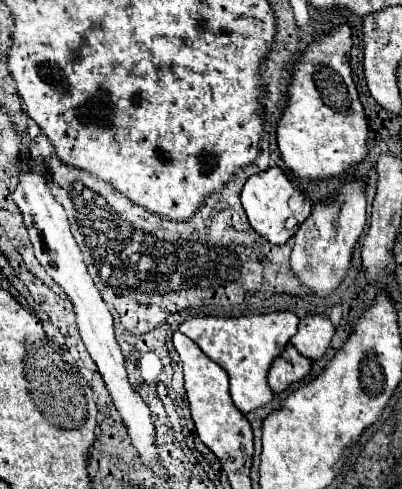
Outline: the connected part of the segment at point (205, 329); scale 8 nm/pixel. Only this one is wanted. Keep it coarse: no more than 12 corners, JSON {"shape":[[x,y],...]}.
{"shape":[[293,311],[195,317],[179,325],[231,381],[241,413],[273,399],[271,363]]}

